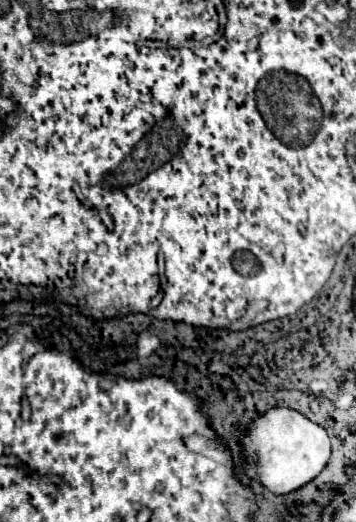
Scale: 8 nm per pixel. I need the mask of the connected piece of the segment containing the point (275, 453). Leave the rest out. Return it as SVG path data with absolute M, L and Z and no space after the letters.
M282 407L268 409L264 415L260 415L258 419L248 423L248 431L242 431L244 473L252 481L258 481L262 487L266 487L274 495L284 495L284 493L290 493L290 491L306 485L328 465L328 461L330 461L328 433L320 425L316 425L314 421L310 421L308 417L304 417L302 413L298 413L294 409L282 409Z

